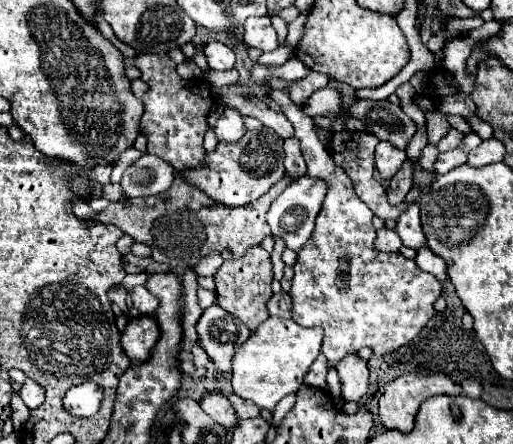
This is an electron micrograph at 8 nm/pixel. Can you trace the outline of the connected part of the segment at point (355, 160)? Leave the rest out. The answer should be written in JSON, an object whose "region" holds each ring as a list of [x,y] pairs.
{"region":[[[343,130],[343,132],[335,132],[329,140],[329,150],[333,154],[333,160],[337,166],[341,166],[347,176],[353,180],[353,186],[355,186],[355,192],[357,196],[373,210],[373,214],[377,214],[379,218],[383,220],[397,220],[411,204],[415,204],[419,200],[419,196],[423,194],[421,188],[413,188],[403,202],[399,202],[397,206],[389,204],[389,198],[387,198],[387,188],[381,186],[381,182],[377,182],[373,178],[373,172],[375,172],[374,152],[375,146],[377,146],[377,138],[373,134],[367,134],[367,132],[349,132],[349,130]]]}

